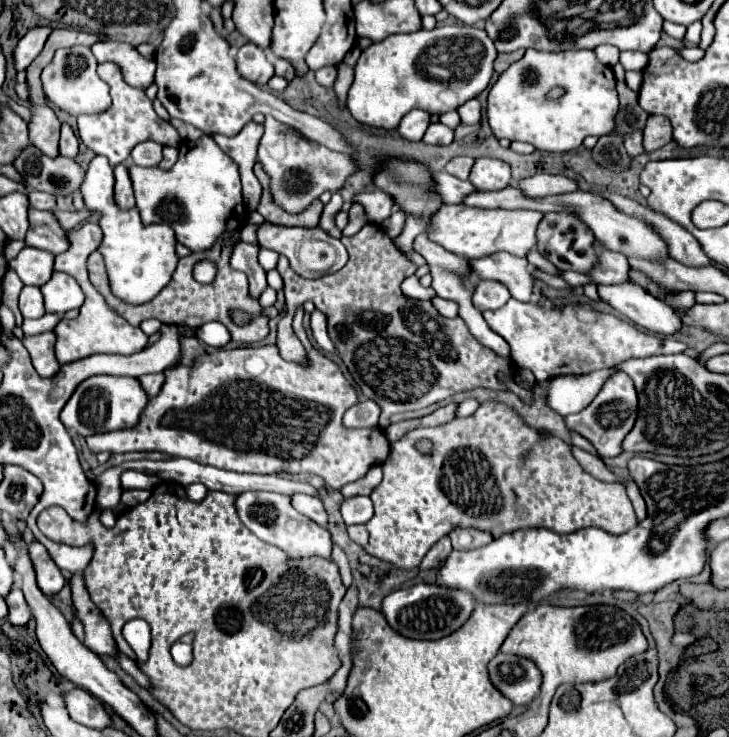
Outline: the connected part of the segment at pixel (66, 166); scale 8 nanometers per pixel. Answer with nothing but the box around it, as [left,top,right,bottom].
[14,146,86,196]

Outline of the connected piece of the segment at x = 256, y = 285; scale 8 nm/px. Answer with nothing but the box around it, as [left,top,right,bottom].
[230,242,268,300]

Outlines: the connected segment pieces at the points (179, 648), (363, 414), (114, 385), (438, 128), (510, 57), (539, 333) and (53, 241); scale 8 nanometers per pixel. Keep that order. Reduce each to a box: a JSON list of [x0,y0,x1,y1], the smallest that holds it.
[[172,642,192,666],[344,400,380,428],[60,376,148,436],[422,122,454,146],[494,50,524,74],[484,298,686,382],[24,208,68,254]]

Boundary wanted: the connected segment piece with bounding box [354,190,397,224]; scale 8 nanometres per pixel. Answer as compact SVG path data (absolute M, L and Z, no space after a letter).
M381 190L372 194L358 194L354 202L360 202L364 206L368 220L374 224L390 217L397 208L392 197Z

